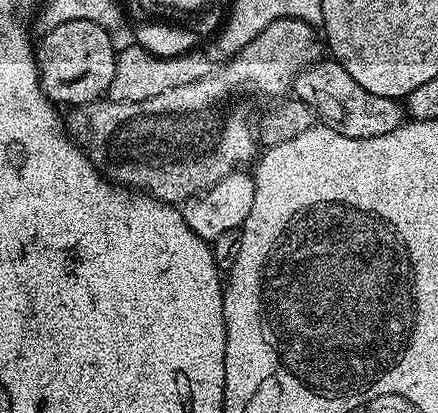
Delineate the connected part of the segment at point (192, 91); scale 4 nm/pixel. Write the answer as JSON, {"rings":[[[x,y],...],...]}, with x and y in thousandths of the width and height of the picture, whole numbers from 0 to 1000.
{"rings":[[[646,41],[598,73],[555,123],[523,145],[530,150],[491,165],[454,196],[393,213],[370,230],[320,242],[311,252],[235,235],[201,254],[171,257],[158,266],[158,283],[153,276],[153,315],[176,344],[219,356],[240,400],[235,407],[242,414],[247,409],[247,424],[267,446],[331,462],[340,475],[384,494],[418,494],[568,390],[589,356],[580,293],[573,293],[578,252],[612,235],[646,237],[664,218],[678,177],[733,145],[735,99],[726,80],[721,92],[721,80],[715,63],[678,41]]]}

